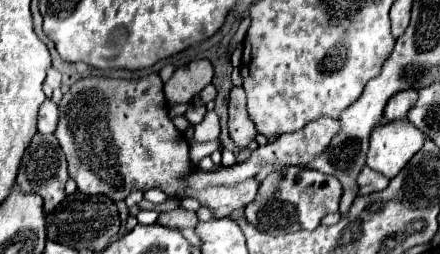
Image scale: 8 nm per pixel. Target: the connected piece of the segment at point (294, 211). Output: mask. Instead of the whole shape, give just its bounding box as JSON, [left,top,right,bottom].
[244,166,342,236]

